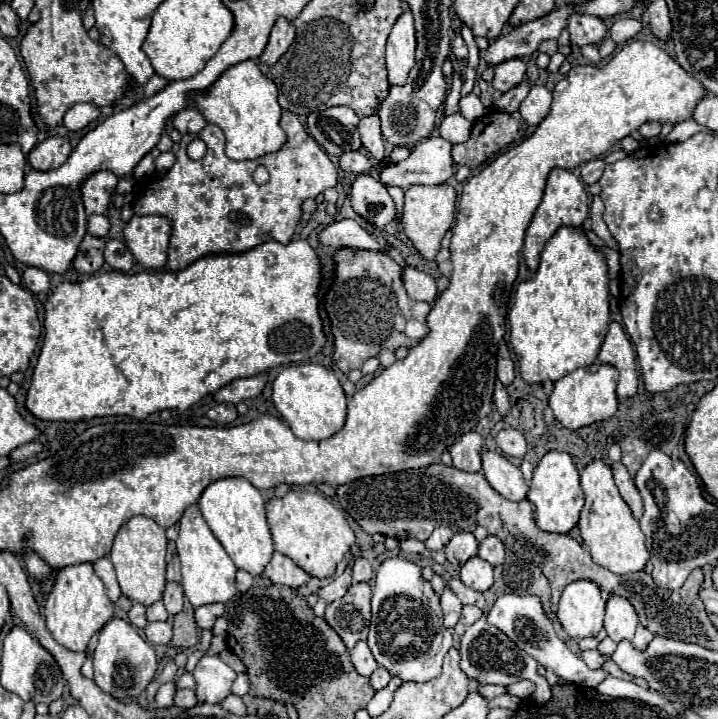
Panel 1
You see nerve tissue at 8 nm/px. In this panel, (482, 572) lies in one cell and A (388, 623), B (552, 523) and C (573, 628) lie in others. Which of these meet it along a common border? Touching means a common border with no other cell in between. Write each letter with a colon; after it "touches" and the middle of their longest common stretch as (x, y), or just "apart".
A: apart
B: apart
C: apart

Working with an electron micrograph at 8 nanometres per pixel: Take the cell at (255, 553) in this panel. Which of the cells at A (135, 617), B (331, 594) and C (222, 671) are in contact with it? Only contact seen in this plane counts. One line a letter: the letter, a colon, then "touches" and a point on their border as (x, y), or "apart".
A: apart
B: apart
C: apart

